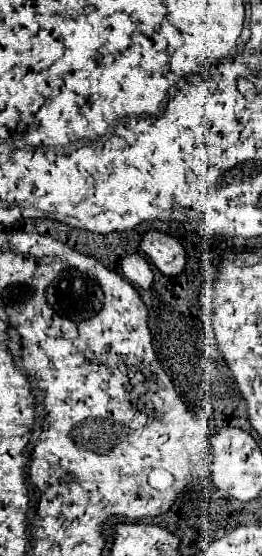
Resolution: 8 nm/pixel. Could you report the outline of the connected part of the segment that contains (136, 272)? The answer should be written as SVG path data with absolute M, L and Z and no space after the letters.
M128 255L128 257L120 263L120 267L122 267L124 277L126 277L130 283L138 285L140 289L150 289L150 285L154 283L154 273L152 273L150 263L146 261L144 255Z

